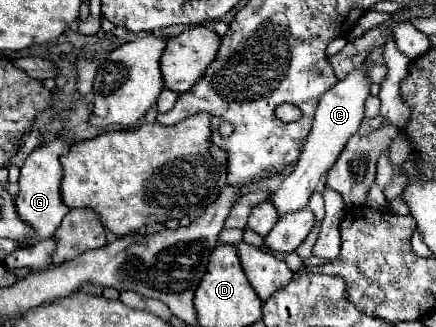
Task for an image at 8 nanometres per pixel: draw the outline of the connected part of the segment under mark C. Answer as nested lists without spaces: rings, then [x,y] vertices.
[[[367,58],[361,66],[353,68],[343,80],[339,80],[319,102],[317,112],[315,112],[315,120],[313,120],[313,128],[309,132],[309,136],[305,138],[305,146],[301,148],[301,156],[295,164],[295,170],[291,172],[291,176],[287,176],[281,186],[277,188],[277,192],[271,196],[273,204],[277,206],[279,214],[283,216],[285,212],[293,212],[293,210],[301,210],[307,206],[311,194],[315,192],[317,182],[321,180],[321,176],[325,176],[331,168],[333,162],[337,162],[337,158],[341,156],[341,152],[345,150],[347,142],[351,136],[357,134],[361,120],[363,120],[363,108],[365,108],[365,100],[369,98],[369,70],[373,68],[373,60]]]

